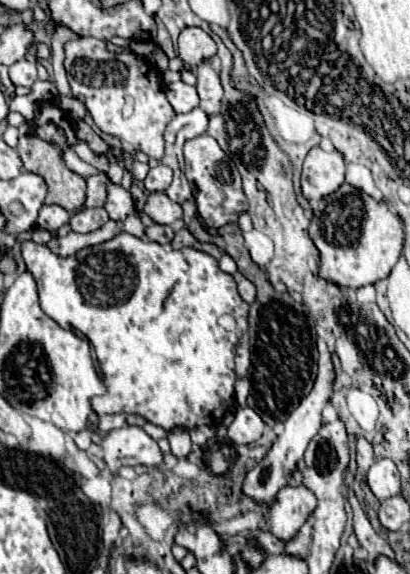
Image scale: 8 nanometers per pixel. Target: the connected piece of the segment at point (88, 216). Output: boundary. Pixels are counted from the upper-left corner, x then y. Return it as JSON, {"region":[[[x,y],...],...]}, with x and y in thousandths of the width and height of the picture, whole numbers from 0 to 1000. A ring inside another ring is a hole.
{"region":[[[205,364],[171,378],[171,395],[185,406],[215,406],[244,395],[244,389],[259,389],[268,378],[254,364]]]}

